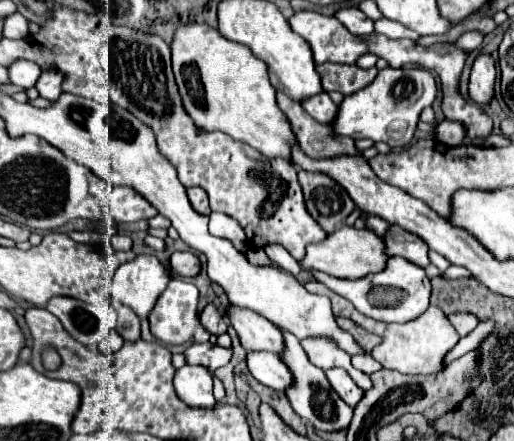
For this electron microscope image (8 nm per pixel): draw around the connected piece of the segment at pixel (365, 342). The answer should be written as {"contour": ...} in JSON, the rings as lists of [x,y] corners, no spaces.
{"contour":[[[338,317],[336,321],[338,321],[338,325],[340,325],[342,329],[346,329],[348,333],[352,333],[352,337],[354,337],[358,345],[367,353],[371,353],[372,349],[382,341],[381,337],[368,333],[366,329],[360,329],[354,321],[348,321],[348,319],[344,319],[344,317]]]}

